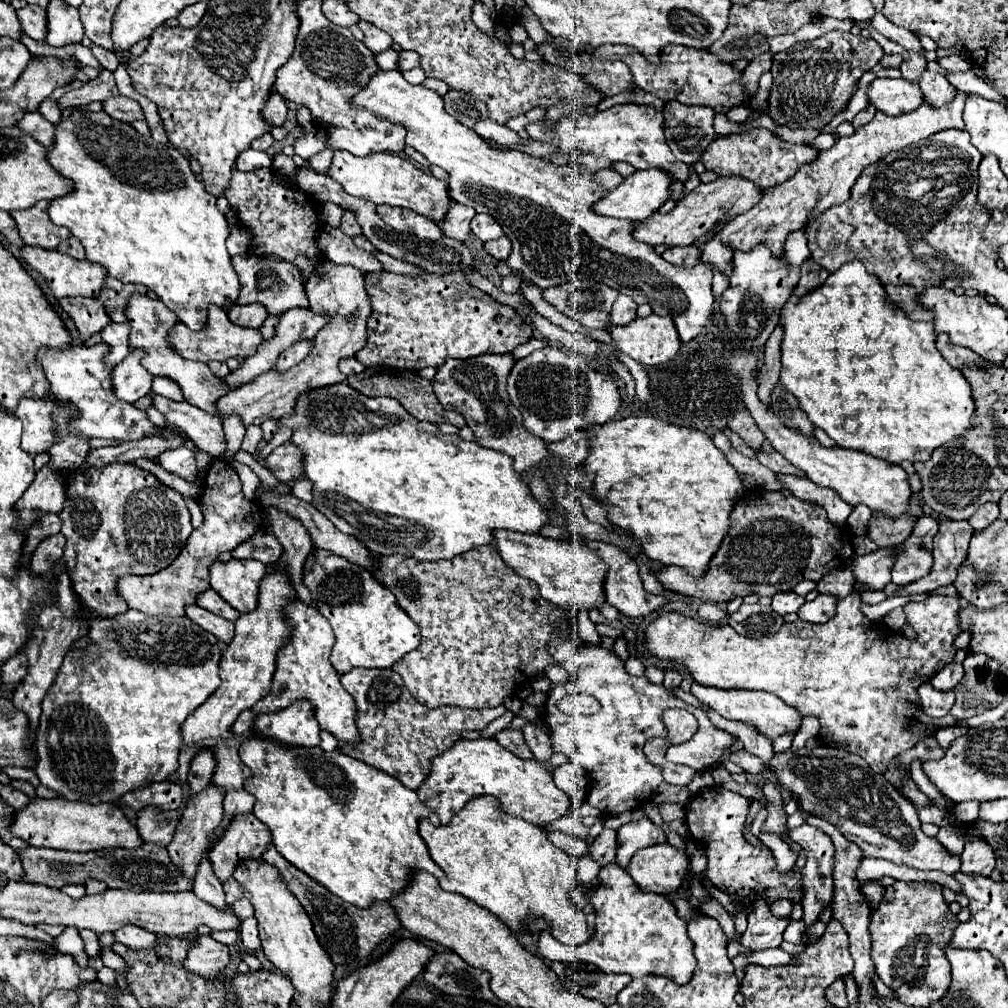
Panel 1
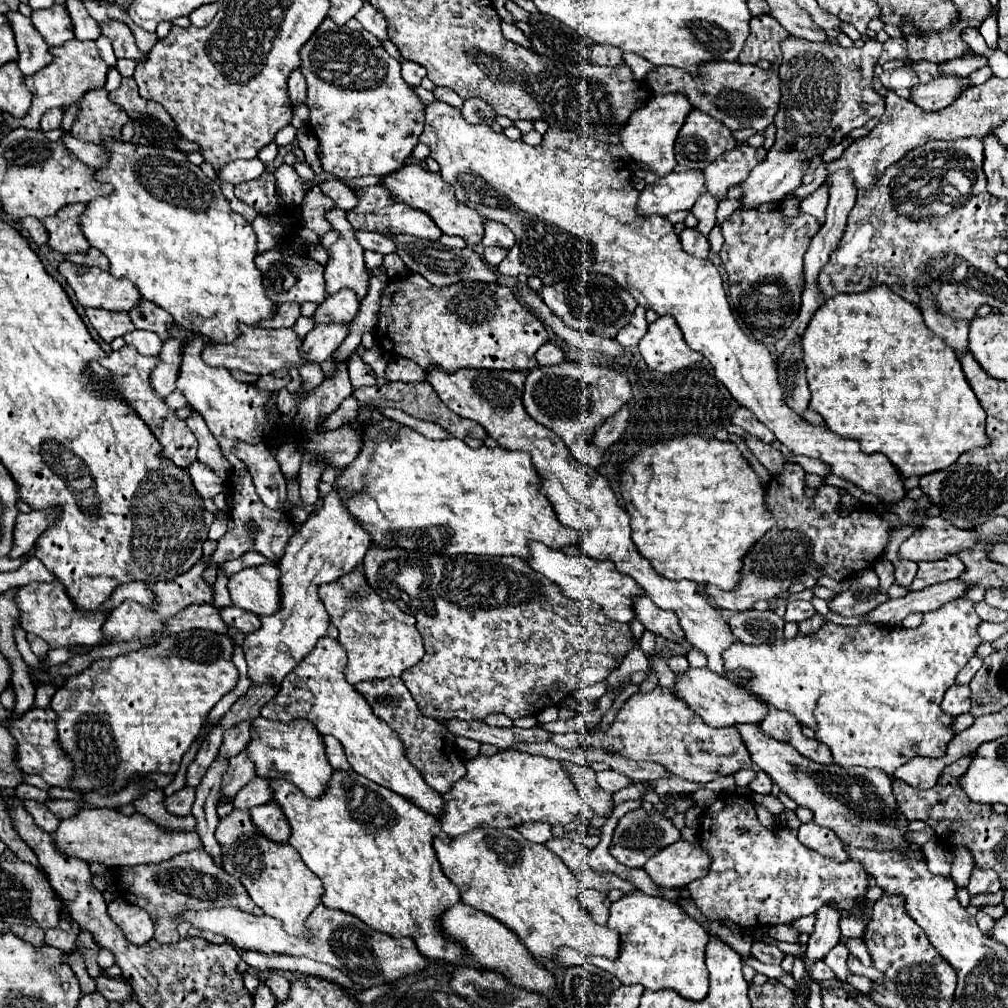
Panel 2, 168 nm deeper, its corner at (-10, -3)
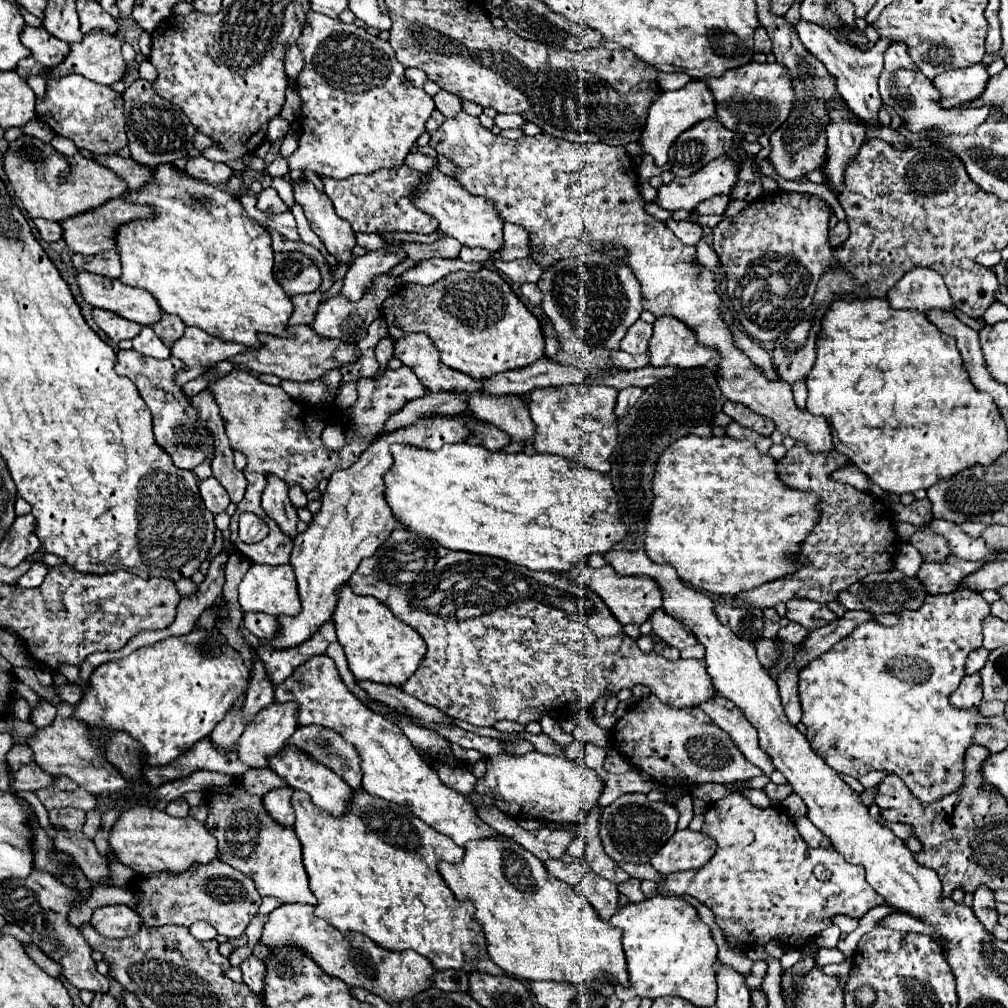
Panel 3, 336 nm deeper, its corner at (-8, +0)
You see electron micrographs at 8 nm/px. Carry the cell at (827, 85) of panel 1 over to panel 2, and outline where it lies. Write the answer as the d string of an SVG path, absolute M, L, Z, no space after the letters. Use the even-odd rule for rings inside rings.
M789 35L781 41L781 107L775 117L775 145L769 149L765 161L761 161L743 187L743 209L755 209L767 201L779 201L789 191L795 191L815 155L823 149L837 145L853 129L861 127L861 121L881 117L885 101L873 91L873 71L881 55L881 43L869 39L863 47L841 47L829 43L811 43Z

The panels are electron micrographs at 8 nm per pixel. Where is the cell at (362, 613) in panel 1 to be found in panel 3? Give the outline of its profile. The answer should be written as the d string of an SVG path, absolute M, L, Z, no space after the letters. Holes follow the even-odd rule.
M347 584L339 586L335 594L337 594L337 608L333 612L335 632L339 644L345 650L349 670L353 672L355 680L401 686L417 670L421 658L425 656L423 638L409 624L397 620L389 606L385 606L377 598L353 594L353 590Z

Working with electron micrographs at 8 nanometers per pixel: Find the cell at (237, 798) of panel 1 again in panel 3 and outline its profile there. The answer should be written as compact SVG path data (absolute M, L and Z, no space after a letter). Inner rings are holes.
M257 768L257 770L247 770L241 776L241 788L247 794L255 794L255 796L265 796L267 792L275 790L275 788L285 788L287 782L277 776L271 768Z

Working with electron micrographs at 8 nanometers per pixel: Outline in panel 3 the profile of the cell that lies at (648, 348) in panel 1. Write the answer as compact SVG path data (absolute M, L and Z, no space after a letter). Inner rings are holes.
M673 316L655 320L647 354L649 364L675 368L699 368L717 356L713 348L697 344L693 332Z

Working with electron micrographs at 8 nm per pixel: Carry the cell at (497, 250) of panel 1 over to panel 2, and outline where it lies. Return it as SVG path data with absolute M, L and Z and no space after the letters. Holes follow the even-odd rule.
M485 247L483 251L483 259L491 265L491 267L497 267L505 257L507 257L507 249L499 249L499 247Z

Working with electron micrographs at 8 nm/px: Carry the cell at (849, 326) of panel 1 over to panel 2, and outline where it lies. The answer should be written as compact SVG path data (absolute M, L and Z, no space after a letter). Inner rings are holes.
M887 285L827 299L803 335L803 351L811 389L809 409L817 411L833 433L859 441L863 453L883 453L901 477L923 477L947 469L961 453L989 445L985 413L963 377L955 351L925 327L917 305L901 299Z

